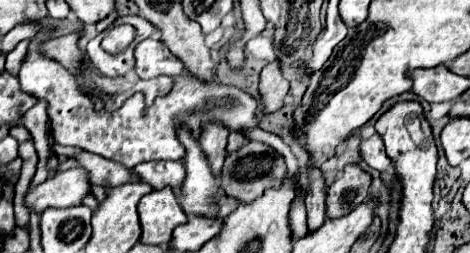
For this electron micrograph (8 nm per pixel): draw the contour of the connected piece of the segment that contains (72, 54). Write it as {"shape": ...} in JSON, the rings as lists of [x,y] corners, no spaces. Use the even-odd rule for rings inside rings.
{"shape":[[[67,34],[67,36],[55,38],[55,40],[43,42],[43,46],[39,50],[41,50],[43,56],[63,64],[67,70],[77,72],[79,62],[83,60],[83,54],[77,48],[77,40],[79,40],[77,34]]]}

